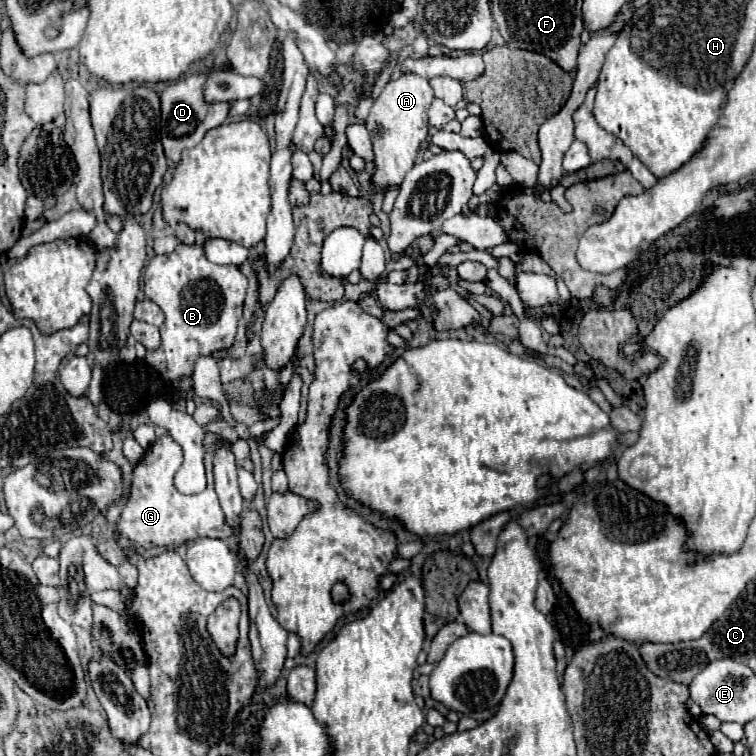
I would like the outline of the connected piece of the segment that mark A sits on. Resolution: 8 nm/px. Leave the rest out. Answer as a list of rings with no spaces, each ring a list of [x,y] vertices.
[[[407,72],[391,80],[383,88],[381,96],[373,102],[365,126],[371,134],[373,152],[375,152],[375,168],[377,168],[377,172],[373,174],[375,188],[385,190],[387,186],[401,184],[405,174],[413,168],[419,146],[427,138],[427,110],[433,98],[435,96],[429,86],[429,80],[413,72]]]

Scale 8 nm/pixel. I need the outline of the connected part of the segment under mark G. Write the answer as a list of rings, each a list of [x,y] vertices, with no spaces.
[[[207,432],[205,434],[205,470],[207,470],[207,488],[199,494],[185,496],[177,492],[173,486],[173,474],[179,470],[183,462],[181,446],[165,434],[163,438],[155,440],[155,444],[145,452],[143,460],[133,470],[131,480],[131,496],[127,506],[121,512],[117,530],[129,538],[131,542],[141,542],[143,546],[179,546],[187,540],[195,538],[229,538],[231,528],[225,524],[223,510],[219,506],[219,498],[213,490],[213,474],[211,474],[211,458],[213,448],[219,440],[219,434]]]

